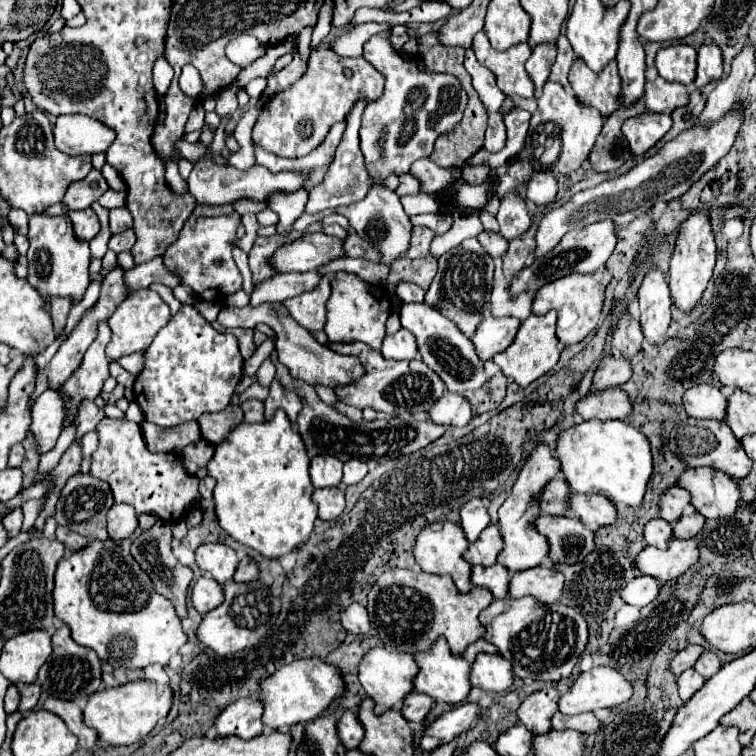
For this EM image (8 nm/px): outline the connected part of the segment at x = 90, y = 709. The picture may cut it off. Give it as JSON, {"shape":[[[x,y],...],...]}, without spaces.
{"shape":[[[137,679],[125,685],[95,691],[85,705],[83,723],[95,729],[99,741],[107,745],[133,745],[141,741],[157,725],[157,721],[167,717],[171,701],[173,693],[169,685],[157,685],[149,679]]]}

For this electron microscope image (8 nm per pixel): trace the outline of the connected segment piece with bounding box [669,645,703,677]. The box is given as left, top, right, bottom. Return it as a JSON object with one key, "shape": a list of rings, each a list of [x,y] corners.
{"shape":[[[687,645],[685,649],[677,651],[677,655],[671,659],[671,665],[669,665],[669,671],[679,677],[685,669],[693,667],[695,665],[695,659],[701,655],[703,647],[701,645]]]}

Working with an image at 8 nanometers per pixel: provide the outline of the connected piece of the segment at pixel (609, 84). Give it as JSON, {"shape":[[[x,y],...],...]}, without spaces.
{"shape":[[[575,59],[569,71],[569,83],[583,105],[591,105],[601,111],[601,115],[609,115],[619,109],[619,75],[617,61],[607,63],[603,71],[591,71],[583,59]]]}

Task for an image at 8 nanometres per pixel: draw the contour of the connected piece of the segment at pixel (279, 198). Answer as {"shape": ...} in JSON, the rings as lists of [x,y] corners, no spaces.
{"shape":[[[295,191],[293,195],[275,195],[275,199],[269,199],[271,210],[279,216],[276,231],[280,235],[288,235],[292,231],[293,223],[303,215],[307,205],[307,191]]]}

